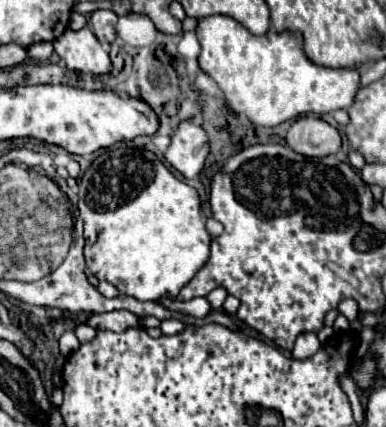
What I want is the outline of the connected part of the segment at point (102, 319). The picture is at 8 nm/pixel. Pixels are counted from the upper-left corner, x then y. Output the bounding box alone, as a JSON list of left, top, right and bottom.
[87,311,143,333]

